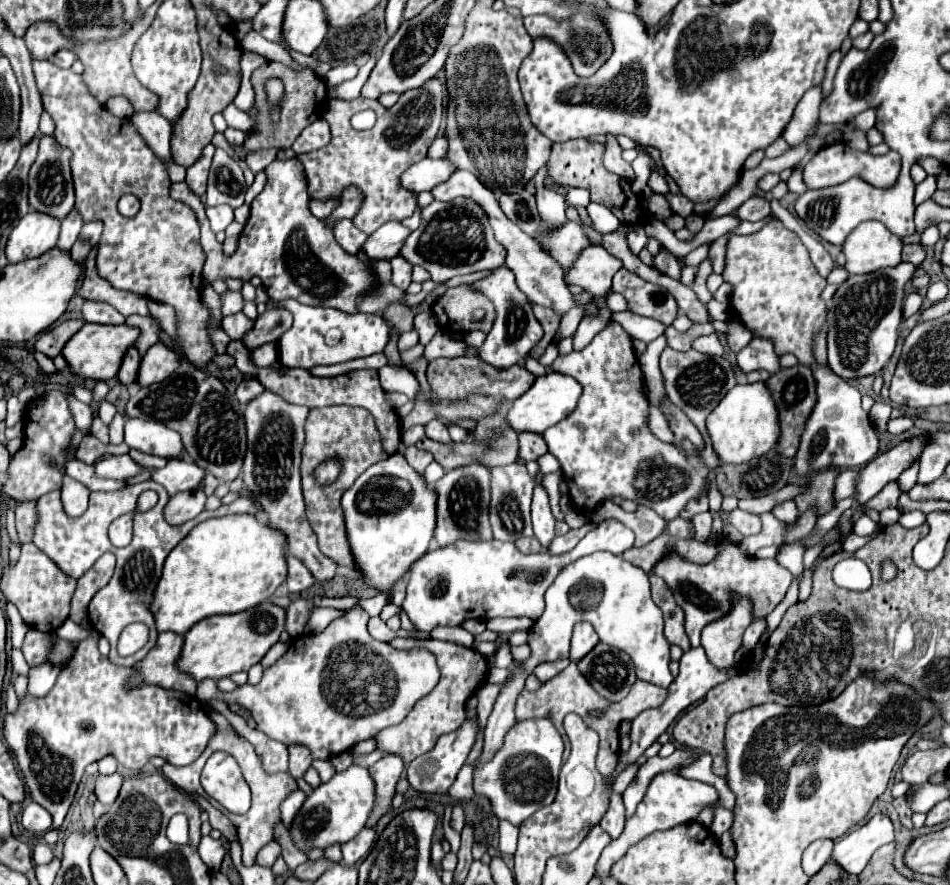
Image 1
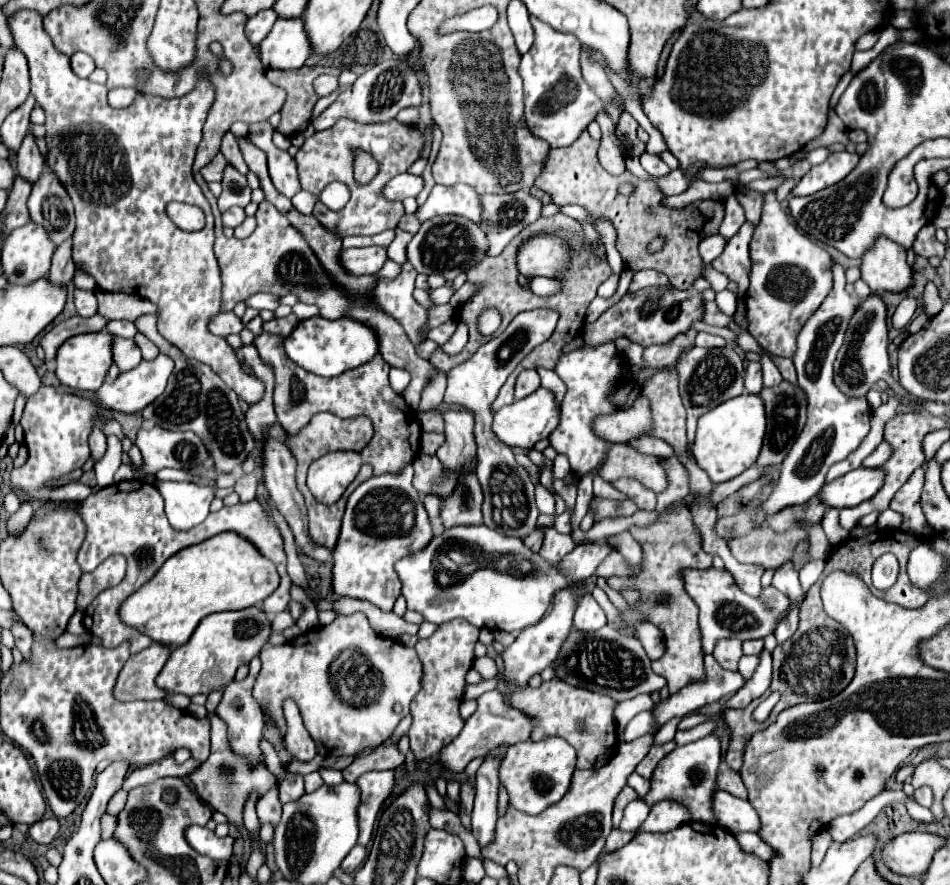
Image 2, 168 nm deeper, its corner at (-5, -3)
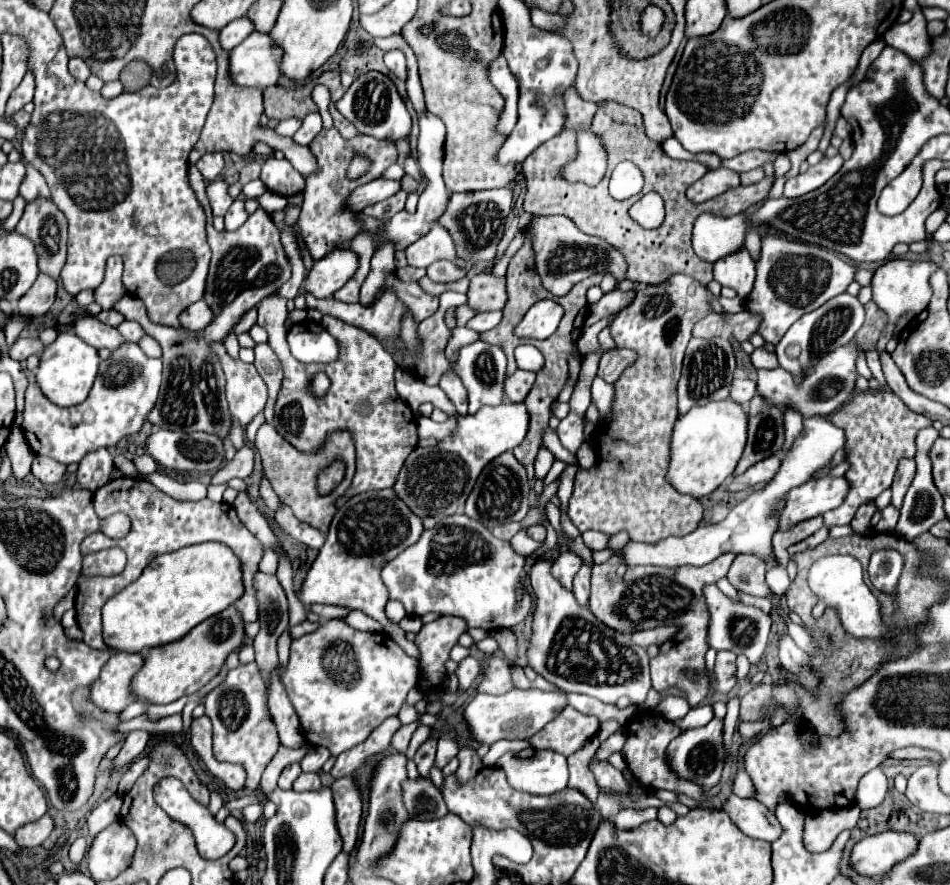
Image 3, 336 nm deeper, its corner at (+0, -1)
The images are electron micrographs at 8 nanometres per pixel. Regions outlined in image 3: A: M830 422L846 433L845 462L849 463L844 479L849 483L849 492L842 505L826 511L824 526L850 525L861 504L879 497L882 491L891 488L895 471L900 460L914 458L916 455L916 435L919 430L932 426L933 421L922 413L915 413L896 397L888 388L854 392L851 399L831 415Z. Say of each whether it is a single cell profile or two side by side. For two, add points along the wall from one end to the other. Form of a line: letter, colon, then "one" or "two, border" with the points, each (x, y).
A: one

